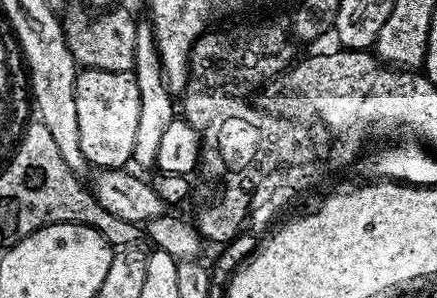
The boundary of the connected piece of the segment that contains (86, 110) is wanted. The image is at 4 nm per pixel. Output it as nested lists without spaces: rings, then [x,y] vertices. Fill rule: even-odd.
[[[82,69],[76,79],[76,120],[80,126],[80,151],[98,169],[121,169],[131,164],[140,119],[140,89],[133,72]]]

